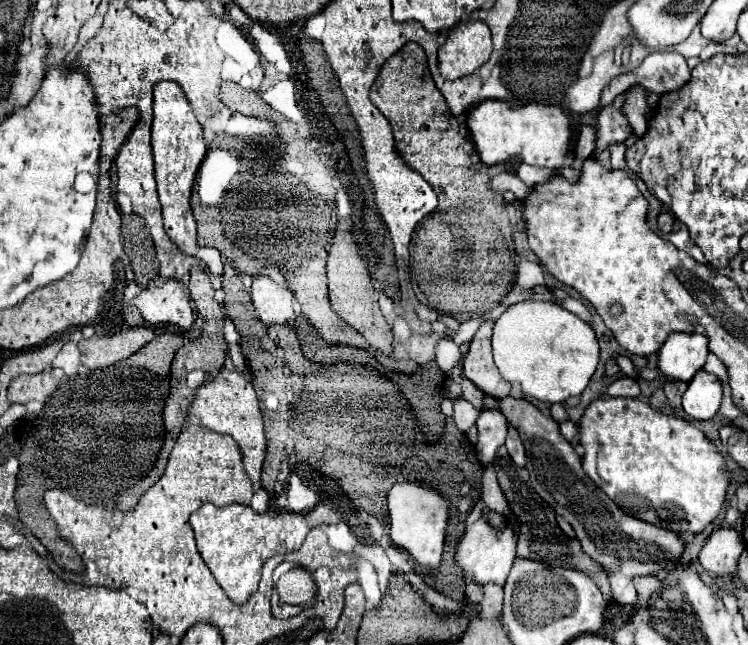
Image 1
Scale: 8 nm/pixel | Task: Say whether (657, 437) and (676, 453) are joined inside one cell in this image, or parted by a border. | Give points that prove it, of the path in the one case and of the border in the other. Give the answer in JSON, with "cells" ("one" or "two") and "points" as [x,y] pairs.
{"cells":"one","points":[[677,448]]}

